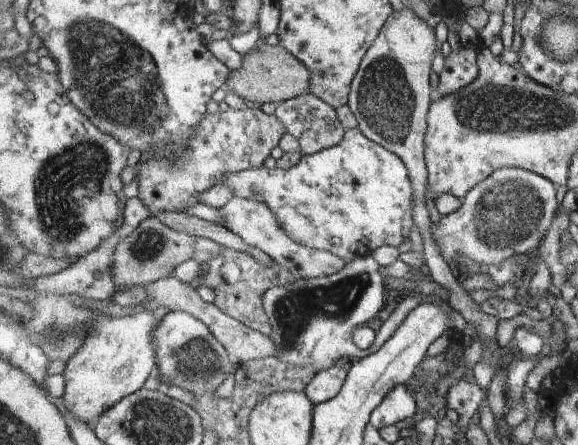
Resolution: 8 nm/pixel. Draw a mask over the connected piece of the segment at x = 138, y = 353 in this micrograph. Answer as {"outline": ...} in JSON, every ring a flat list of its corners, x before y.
{"outline":[[142,311,114,318,112,316,108,318,106,314,102,314,96,320,92,334,84,340,82,348,66,363,64,371,66,388,62,399,64,406,70,410,72,416,76,416,93,428,100,416,112,410,118,402,143,389,146,379,155,376,159,359,157,345,154,344,156,342,155,332,162,319,156,320,152,311]]}

